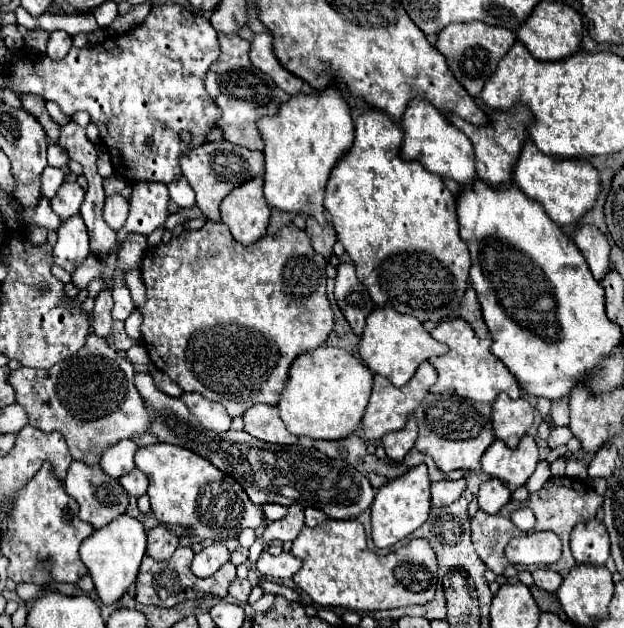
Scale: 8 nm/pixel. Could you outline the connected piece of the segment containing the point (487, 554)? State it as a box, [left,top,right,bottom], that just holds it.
[471,501,525,575]

